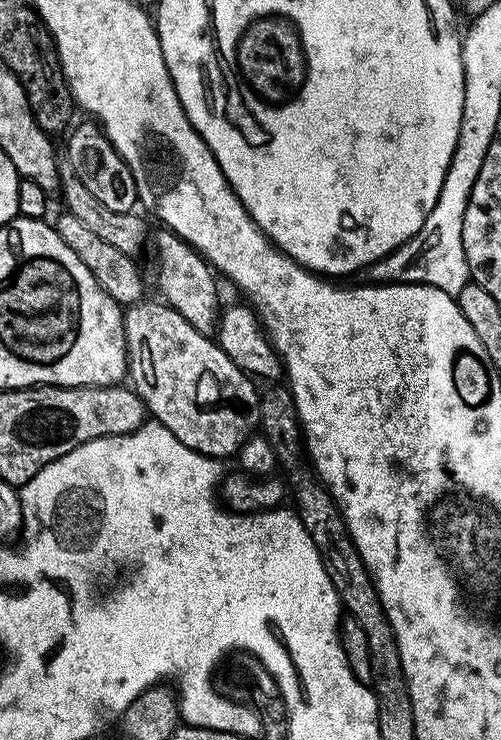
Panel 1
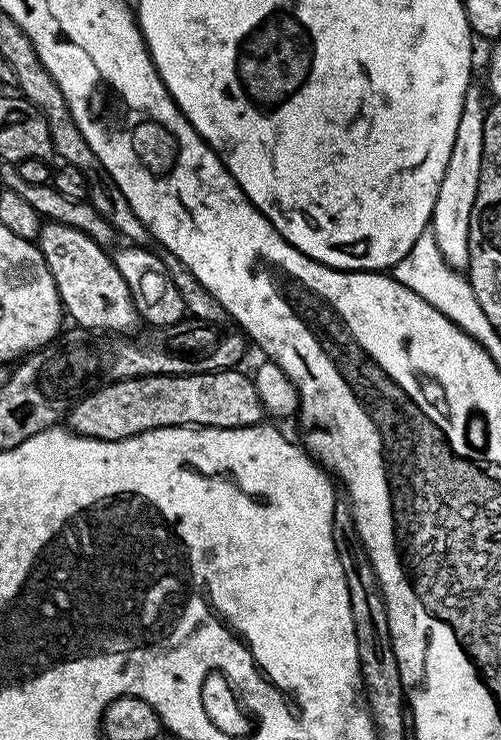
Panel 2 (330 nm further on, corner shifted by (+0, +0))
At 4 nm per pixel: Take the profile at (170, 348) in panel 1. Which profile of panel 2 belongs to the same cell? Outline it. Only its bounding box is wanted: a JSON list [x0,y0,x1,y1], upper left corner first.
[38,222,138,334]

